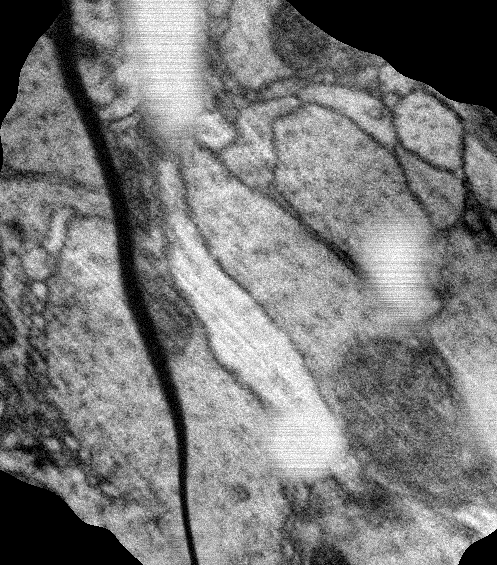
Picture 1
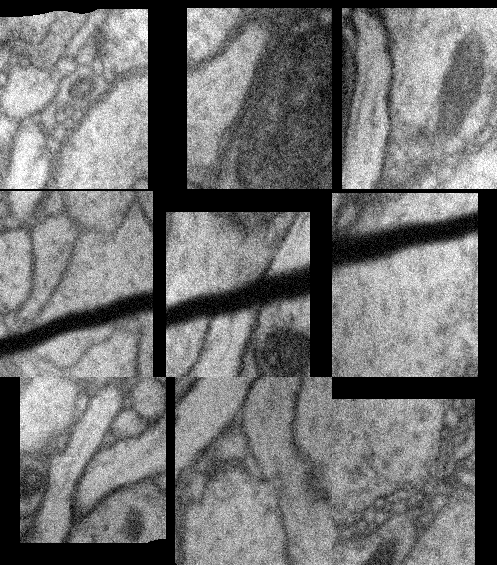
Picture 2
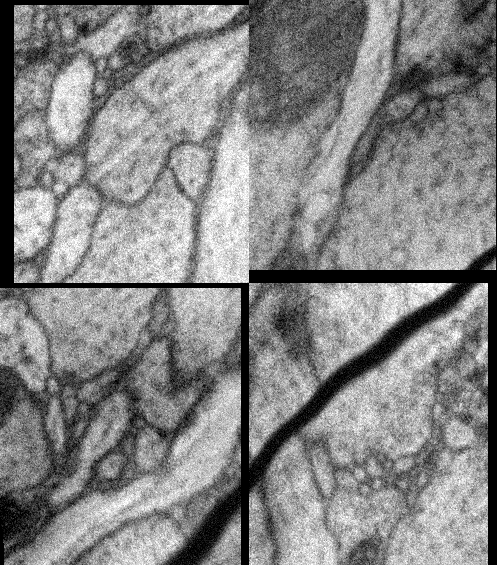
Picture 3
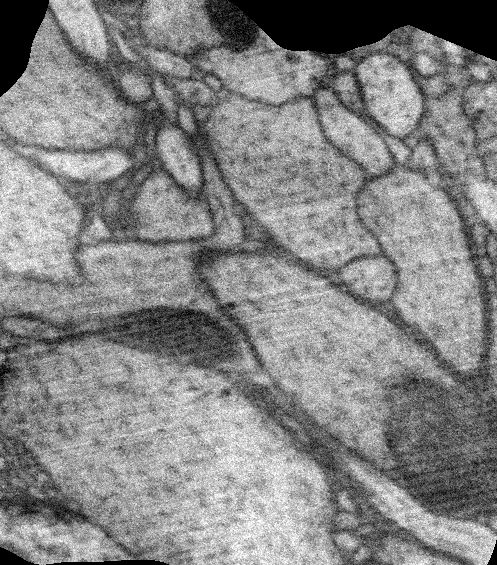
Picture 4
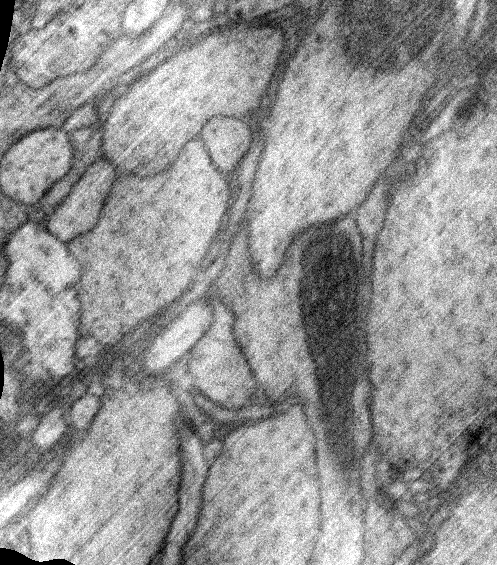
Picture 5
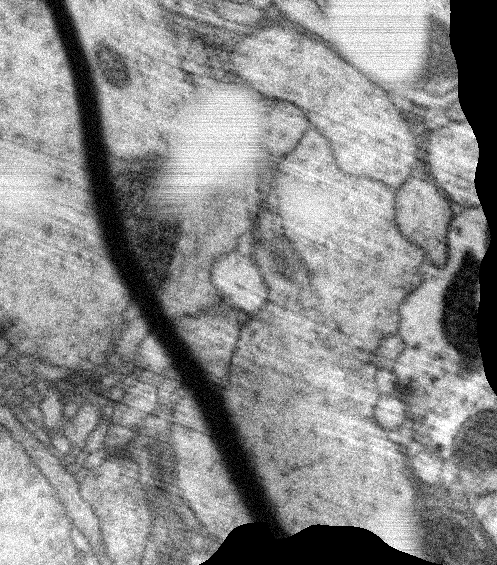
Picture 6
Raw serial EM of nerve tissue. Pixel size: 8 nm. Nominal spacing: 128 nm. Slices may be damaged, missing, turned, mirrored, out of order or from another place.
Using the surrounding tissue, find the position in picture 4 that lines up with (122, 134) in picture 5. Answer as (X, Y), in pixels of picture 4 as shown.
(399, 177)

